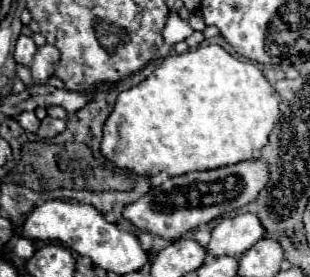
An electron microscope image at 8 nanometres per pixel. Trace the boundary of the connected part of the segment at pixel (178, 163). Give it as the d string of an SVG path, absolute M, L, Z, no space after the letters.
M209 44L185 54L165 58L149 78L121 92L113 112L105 120L99 150L117 168L129 170L137 176L147 178L151 172L181 176L187 172L233 166L237 162L255 158L255 152L259 152L268 143L277 118L279 98L273 86L263 78L261 70L251 62L233 58L221 46Z

